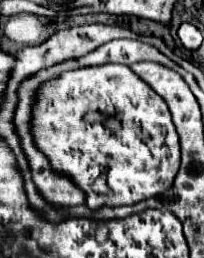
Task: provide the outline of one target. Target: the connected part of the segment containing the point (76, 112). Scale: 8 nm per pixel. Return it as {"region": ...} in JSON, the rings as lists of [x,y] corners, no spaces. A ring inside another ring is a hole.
{"region":[[[92,65],[60,73],[58,77],[44,81],[36,91],[30,123],[36,149],[44,151],[44,157],[52,163],[56,173],[68,175],[68,179],[72,179],[72,183],[84,191],[84,203],[92,211],[100,209],[100,205],[134,205],[138,201],[162,195],[172,187],[180,167],[178,133],[164,99],[126,65]],[[100,175],[106,175],[106,183],[110,187],[110,191],[102,197],[92,191],[92,185]]]}

